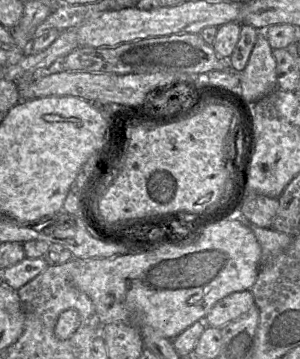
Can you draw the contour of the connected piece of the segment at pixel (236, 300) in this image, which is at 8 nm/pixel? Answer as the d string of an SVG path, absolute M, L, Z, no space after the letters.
M250 290L235 292L218 301L203 322L209 327L221 328L245 315L253 306L256 304Z

